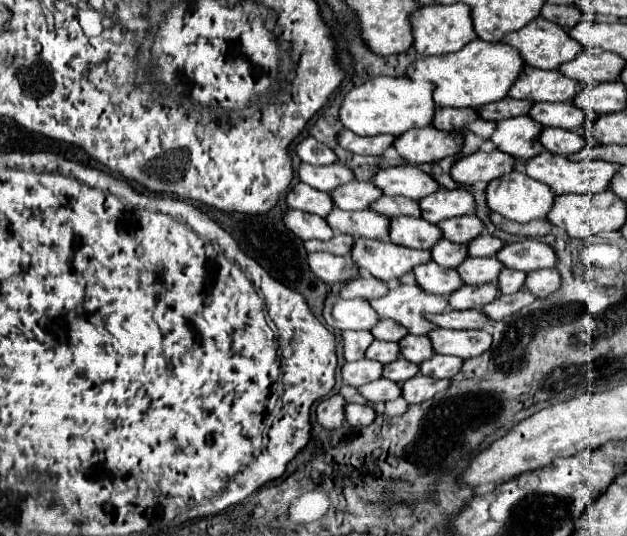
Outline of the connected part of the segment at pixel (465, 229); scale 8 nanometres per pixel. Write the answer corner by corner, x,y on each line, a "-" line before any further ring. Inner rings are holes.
462,215
462,217
444,219
442,223
438,223
438,229
442,233
442,239
464,245
464,243
472,241
474,237
478,237
482,233
484,225
476,215

